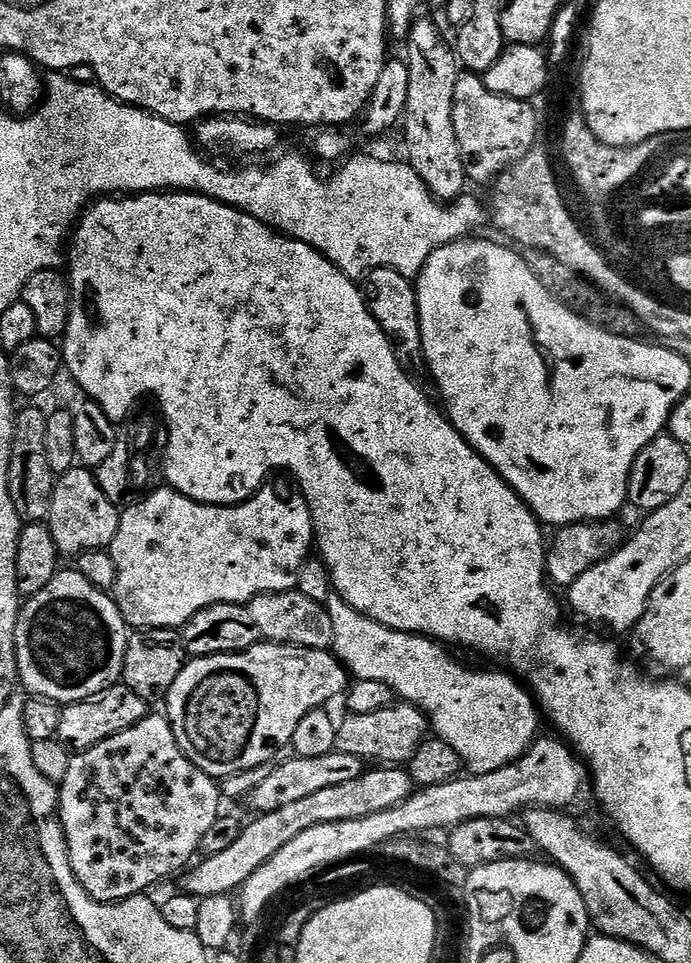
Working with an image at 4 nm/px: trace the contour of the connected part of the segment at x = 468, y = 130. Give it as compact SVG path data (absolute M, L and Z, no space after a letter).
M460 74L457 78L457 89L454 93L453 108L454 131L461 147L462 162L465 164L465 174L472 184L489 184L495 181L501 172L507 170L517 159L526 155L541 139L541 117L537 116L527 100L510 98L502 94L494 94L484 84L480 74Z

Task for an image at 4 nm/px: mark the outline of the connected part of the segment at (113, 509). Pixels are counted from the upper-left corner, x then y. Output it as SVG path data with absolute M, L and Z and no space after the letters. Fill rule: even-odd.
M83 466L63 473L52 487L52 501L46 525L53 535L54 546L59 555L66 558L81 556L83 552L104 550L118 534L121 509L102 494L95 475Z

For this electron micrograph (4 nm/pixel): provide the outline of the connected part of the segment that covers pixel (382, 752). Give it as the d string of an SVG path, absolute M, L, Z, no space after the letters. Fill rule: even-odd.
M403 702L393 703L391 708L383 708L382 710L374 710L374 714L348 714L345 715L345 720L342 719L339 721L338 727L336 729L336 751L341 752L342 754L354 754L360 760L365 762L375 762L380 766L404 766L407 765L408 760L415 754L417 748L430 732L430 725L428 722L428 717L420 711L419 708L415 708L412 704L405 704Z

